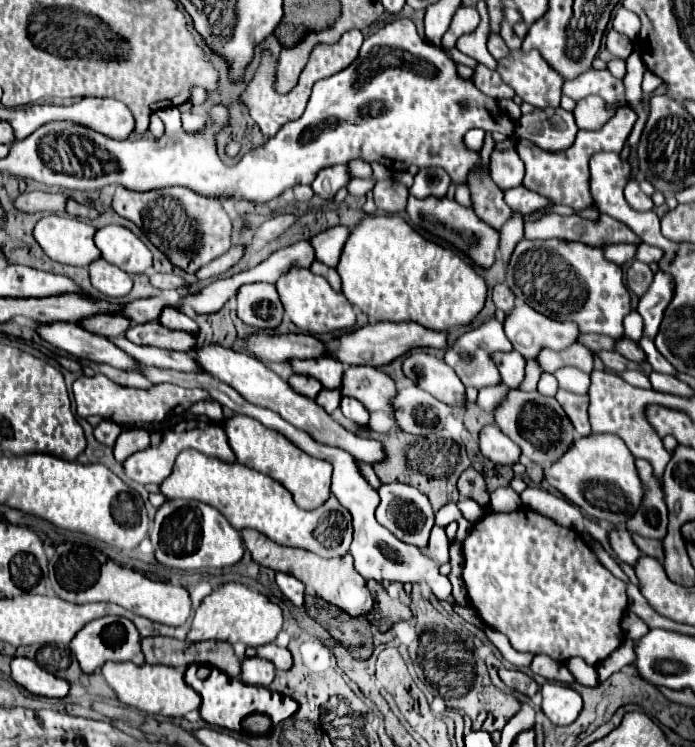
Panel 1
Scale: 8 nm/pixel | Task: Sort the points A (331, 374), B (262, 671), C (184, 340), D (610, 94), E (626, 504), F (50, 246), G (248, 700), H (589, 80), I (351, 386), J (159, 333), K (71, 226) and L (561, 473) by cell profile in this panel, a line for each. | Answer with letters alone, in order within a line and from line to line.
A
B
C J
D H
E L
F K
G
I

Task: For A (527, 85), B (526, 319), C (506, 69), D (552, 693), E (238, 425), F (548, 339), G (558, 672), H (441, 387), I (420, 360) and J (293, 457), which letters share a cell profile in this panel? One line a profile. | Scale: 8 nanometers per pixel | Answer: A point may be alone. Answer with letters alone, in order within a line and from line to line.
A C
B F
D
E J
G
H I

